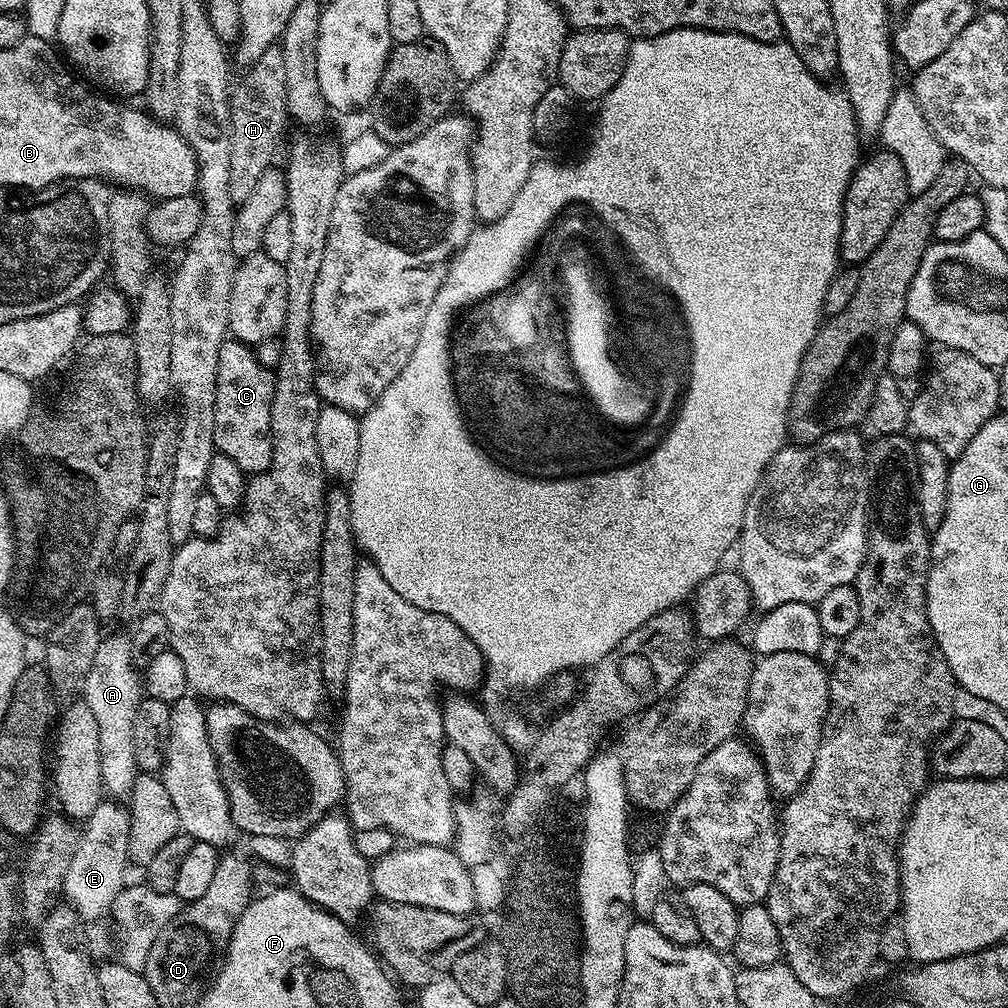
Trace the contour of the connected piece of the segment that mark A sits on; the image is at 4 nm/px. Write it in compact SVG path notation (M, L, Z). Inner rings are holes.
M112 636L101 639L94 654L94 662L84 680L83 703L90 706L94 722L98 722L100 735L100 765L105 793L112 798L127 798L138 775L138 765L134 754L132 731L134 718L142 699L142 680L132 662L132 645L129 637ZM112 795L112 796L111 796Z

